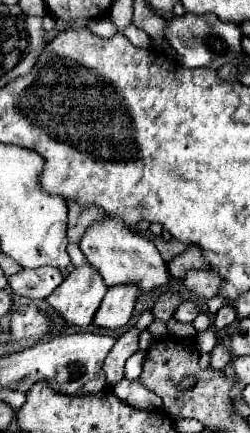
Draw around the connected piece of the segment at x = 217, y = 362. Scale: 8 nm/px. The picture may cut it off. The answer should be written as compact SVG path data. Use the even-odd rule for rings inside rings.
M215 345L215 349L211 351L211 359L209 359L211 367L215 369L223 369L225 365L231 363L231 353L227 349L223 349L221 345Z

